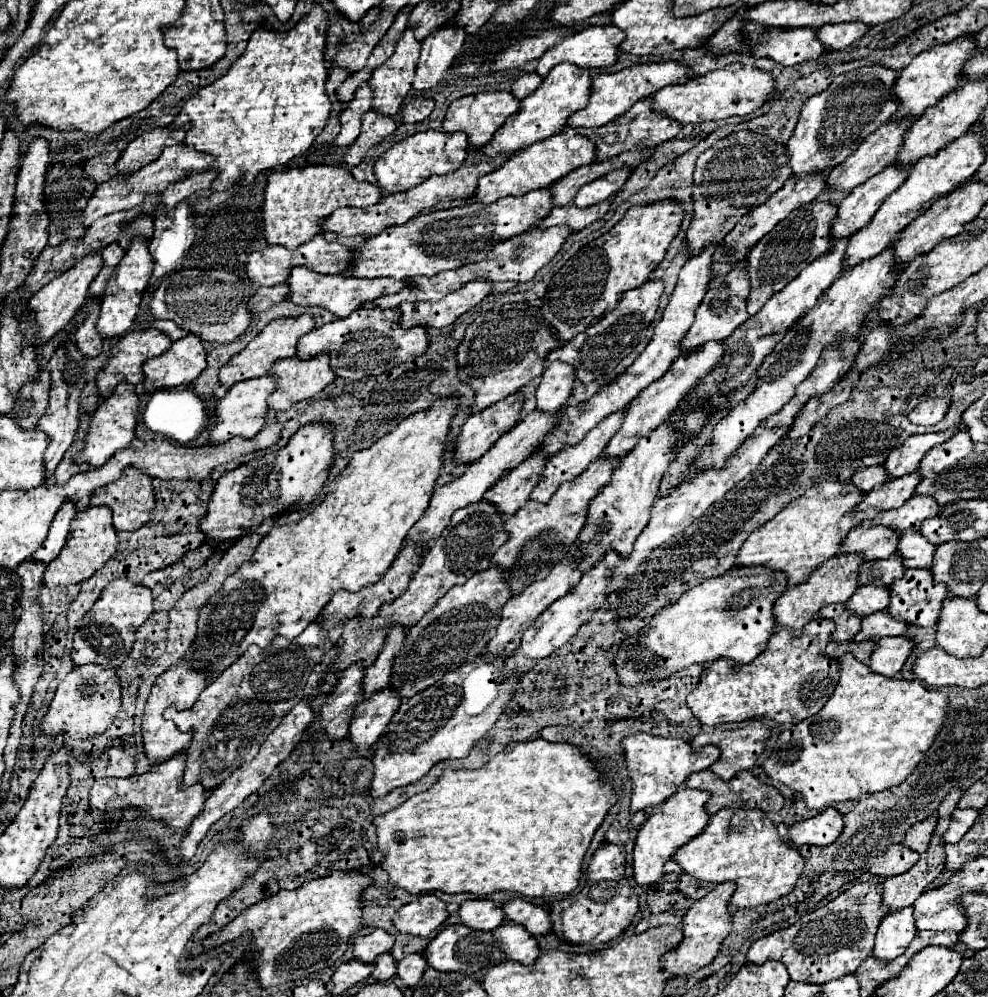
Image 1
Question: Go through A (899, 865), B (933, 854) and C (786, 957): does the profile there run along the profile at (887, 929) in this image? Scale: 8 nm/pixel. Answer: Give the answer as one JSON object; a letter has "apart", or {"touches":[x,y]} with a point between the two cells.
{"A":"apart","B":{"touches":[900,909]},"C":{"touches":[875,933]}}

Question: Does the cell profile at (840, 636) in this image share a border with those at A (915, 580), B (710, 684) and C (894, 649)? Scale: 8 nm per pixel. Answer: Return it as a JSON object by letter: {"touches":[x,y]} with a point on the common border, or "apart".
{"A":"apart","B":{"touches":[832,622]},"C":"apart"}

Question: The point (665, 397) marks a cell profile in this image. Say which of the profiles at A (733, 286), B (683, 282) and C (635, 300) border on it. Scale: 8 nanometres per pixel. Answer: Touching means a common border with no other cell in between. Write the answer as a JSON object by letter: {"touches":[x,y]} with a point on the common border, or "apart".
{"A":{"touches":[703,345]},"B":{"touches":[654,380]},"C":"apart"}

